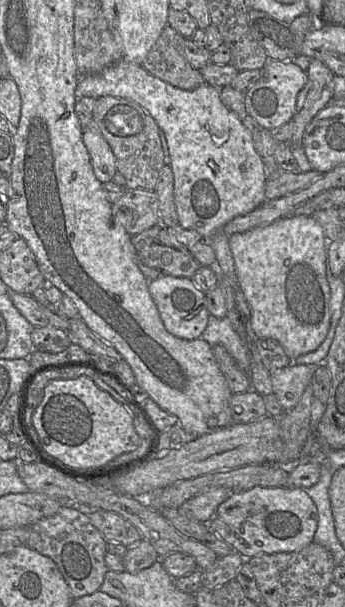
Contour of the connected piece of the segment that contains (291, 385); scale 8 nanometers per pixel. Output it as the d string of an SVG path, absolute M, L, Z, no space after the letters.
M292 362L271 375L273 394L284 409L291 410L298 404L306 387L311 384L316 367Z

